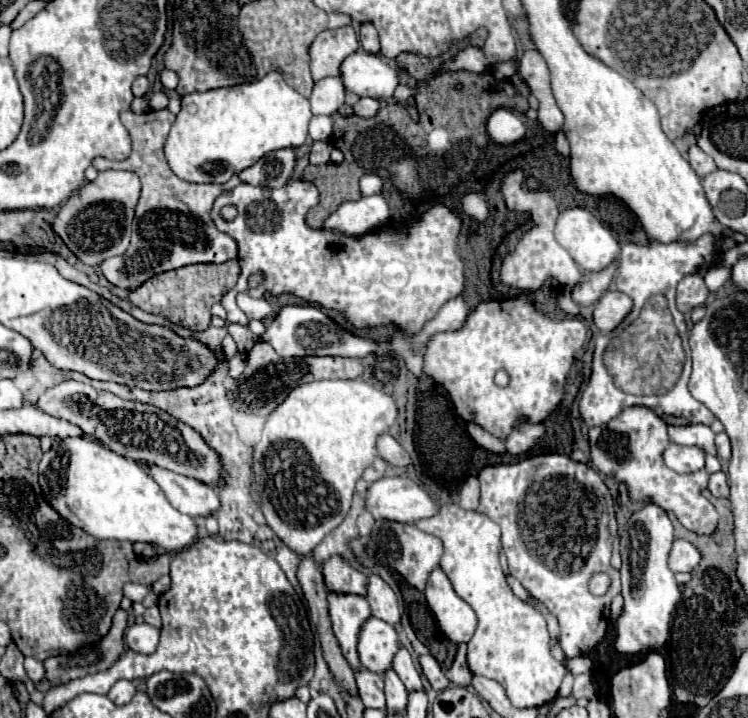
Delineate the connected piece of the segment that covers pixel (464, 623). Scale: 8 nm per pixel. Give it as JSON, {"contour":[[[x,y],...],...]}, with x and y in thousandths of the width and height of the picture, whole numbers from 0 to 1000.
{"contour":[[[582,791],[576,797],[568,830],[592,883],[611,897],[627,894],[638,875],[638,858],[632,847],[608,827],[600,805],[590,791]]]}

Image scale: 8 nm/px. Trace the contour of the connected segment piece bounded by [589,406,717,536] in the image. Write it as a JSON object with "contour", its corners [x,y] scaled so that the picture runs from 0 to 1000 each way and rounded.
{"contour":[[[862,565],[838,568],[830,579],[806,593],[787,599],[787,627],[793,649],[828,674],[838,677],[841,694],[849,699],[870,696],[892,713],[902,713],[905,724],[934,747],[948,747],[959,738],[959,713],[953,702],[937,688],[945,680],[948,657],[932,655],[924,660],[905,660],[886,646],[886,630],[894,621],[892,591]]]}

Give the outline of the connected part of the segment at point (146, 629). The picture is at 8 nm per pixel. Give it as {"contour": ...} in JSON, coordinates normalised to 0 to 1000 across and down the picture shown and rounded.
{"contour":[[[178,869],[167,877],[167,894],[186,911],[205,911],[213,897],[213,875],[202,869]]]}

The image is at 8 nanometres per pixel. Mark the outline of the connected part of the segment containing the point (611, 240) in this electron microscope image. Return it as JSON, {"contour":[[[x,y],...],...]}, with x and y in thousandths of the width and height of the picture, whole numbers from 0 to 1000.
{"contour":[[[761,290],[761,292],[747,298],[745,318],[742,318],[742,331],[766,357],[771,370],[785,376],[785,379],[798,379],[798,376],[811,373],[814,368],[820,368],[820,362],[830,351],[830,345],[828,345],[822,329],[817,326],[817,320],[811,320],[790,295],[785,295],[779,290]]]}

